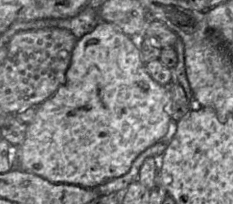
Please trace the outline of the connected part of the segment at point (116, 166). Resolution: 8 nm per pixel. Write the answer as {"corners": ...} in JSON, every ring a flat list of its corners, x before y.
{"corners":[[101,21,91,32,78,39,63,84,59,86,50,98,37,106,33,121,28,123,25,140,16,148,16,167,25,172,38,175,52,183,96,188,126,174,134,160,142,152,159,142,165,136,172,120,170,115,171,95,169,86,160,85,148,74,146,65,141,59,139,39,124,34,116,25,106,21]]}

